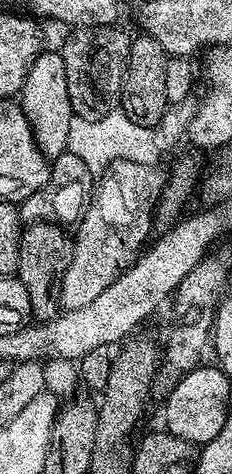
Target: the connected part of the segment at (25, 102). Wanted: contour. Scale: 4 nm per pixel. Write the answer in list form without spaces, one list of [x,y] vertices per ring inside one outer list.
[[[42,51],[35,59],[31,71],[27,71],[27,79],[19,94],[21,110],[27,115],[29,126],[33,128],[33,137],[37,145],[52,159],[66,152],[69,148],[71,123],[75,120],[71,107],[71,95],[67,93],[67,71],[63,67],[60,52]]]

